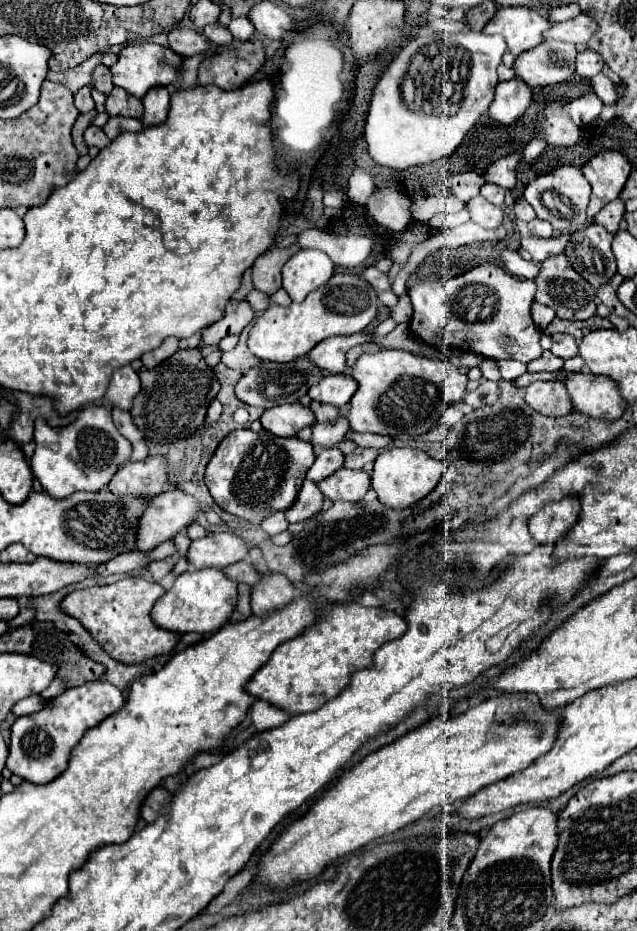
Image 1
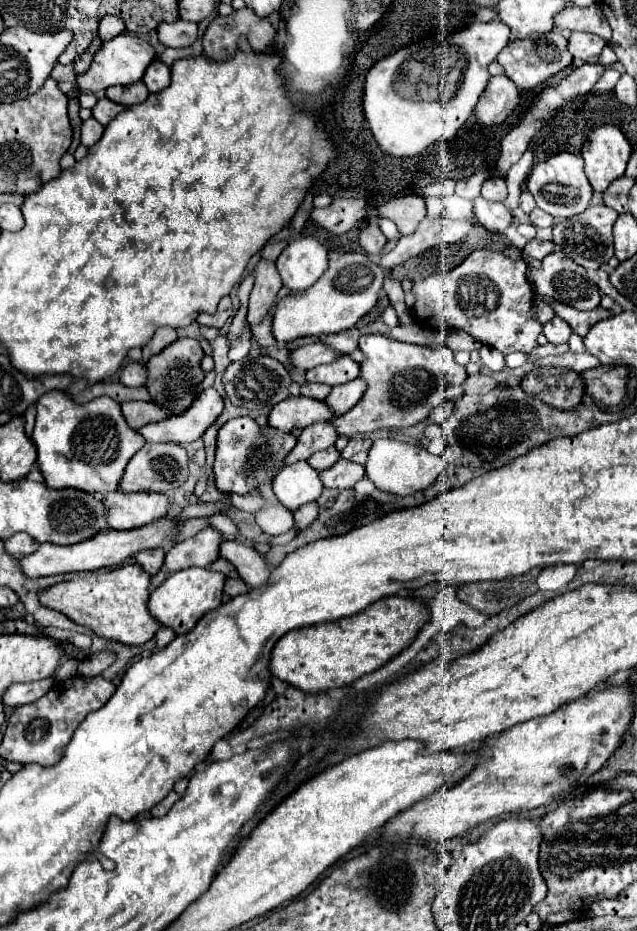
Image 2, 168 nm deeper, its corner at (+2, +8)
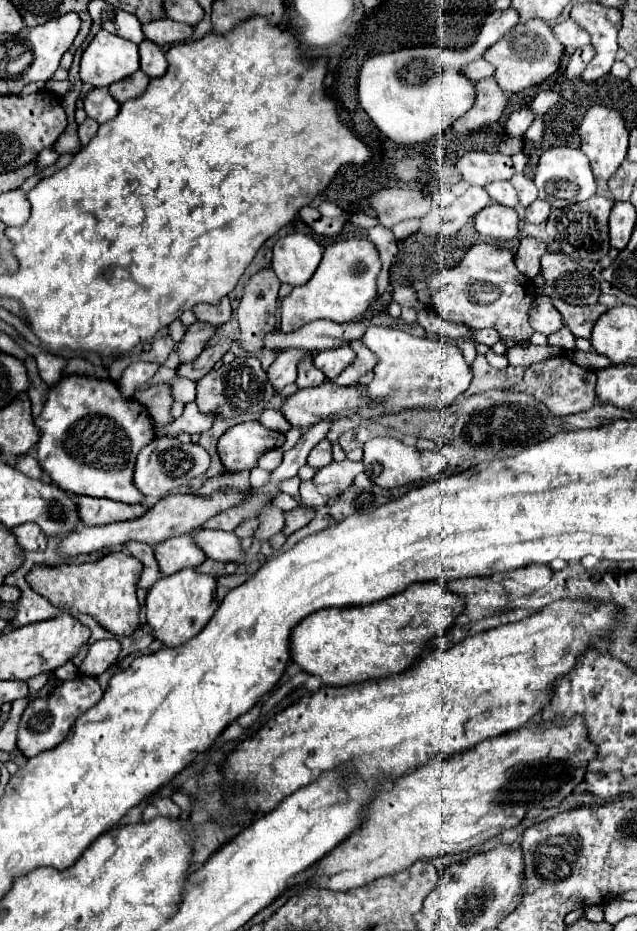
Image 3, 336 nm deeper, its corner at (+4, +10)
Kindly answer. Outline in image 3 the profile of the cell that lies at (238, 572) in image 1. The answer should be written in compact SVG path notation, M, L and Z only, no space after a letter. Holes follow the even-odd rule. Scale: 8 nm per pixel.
M206 559L200 567L196 567L196 571L200 573L208 573L212 577L220 577L220 575L232 575L236 571L238 565L234 563L218 563L218 561L212 561L212 559Z

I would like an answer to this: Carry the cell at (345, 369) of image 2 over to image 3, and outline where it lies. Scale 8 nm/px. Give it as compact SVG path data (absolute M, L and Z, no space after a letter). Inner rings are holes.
M346 345L330 351L320 351L314 357L314 367L320 369L328 379L336 379L348 365L352 365L356 359L356 353Z

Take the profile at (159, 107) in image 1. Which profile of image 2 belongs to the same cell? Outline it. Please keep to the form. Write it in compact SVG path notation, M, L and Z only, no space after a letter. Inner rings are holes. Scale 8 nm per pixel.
M154 59L152 65L148 65L142 81L148 85L150 93L158 93L170 83L170 67L164 65L160 59Z

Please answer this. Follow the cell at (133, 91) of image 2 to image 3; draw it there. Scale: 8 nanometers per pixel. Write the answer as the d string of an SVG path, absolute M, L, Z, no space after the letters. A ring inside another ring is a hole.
M136 71L134 75L122 79L122 81L116 81L112 83L108 89L110 89L110 95L118 101L118 103L124 103L124 101L130 101L130 99L136 99L140 95L144 95L146 87L148 87L148 77L142 73L142 71Z

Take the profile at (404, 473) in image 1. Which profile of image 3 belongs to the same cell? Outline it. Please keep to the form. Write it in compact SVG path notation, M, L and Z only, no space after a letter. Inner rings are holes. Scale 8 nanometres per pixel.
M374 437L364 445L364 473L384 489L402 487L414 481L428 481L446 469L446 459L440 451L418 451L394 437Z

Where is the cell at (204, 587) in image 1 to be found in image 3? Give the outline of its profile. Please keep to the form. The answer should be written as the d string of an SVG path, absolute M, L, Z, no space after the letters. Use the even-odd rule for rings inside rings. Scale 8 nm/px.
M188 567L174 575L160 577L146 595L146 619L148 625L154 629L152 635L160 639L166 647L178 647L198 635L204 625L214 615L218 603L216 603L216 577L202 575L196 569Z

